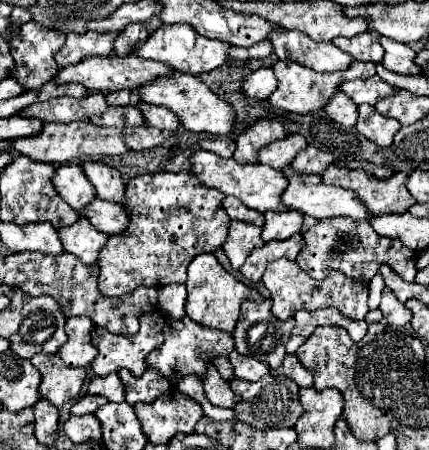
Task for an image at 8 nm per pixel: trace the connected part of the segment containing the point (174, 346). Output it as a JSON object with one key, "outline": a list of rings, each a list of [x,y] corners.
{"outline":[[[186,315],[182,319],[168,319],[166,323],[168,323],[168,325],[164,325],[164,337],[166,337],[166,341],[148,355],[146,363],[150,367],[156,367],[168,379],[174,379],[176,375],[178,375],[178,379],[182,379],[188,373],[196,373],[196,375],[204,377],[206,363],[214,363],[224,379],[232,379],[234,377],[232,367],[230,367],[230,359],[228,359],[228,355],[234,351],[232,333],[202,327],[202,325],[194,323]]]}

